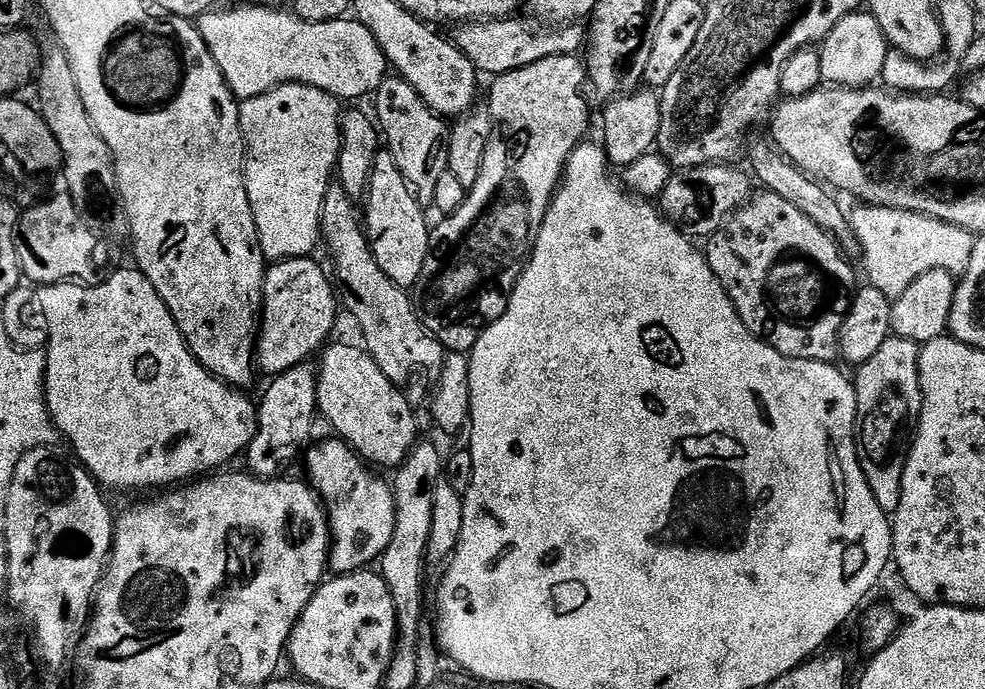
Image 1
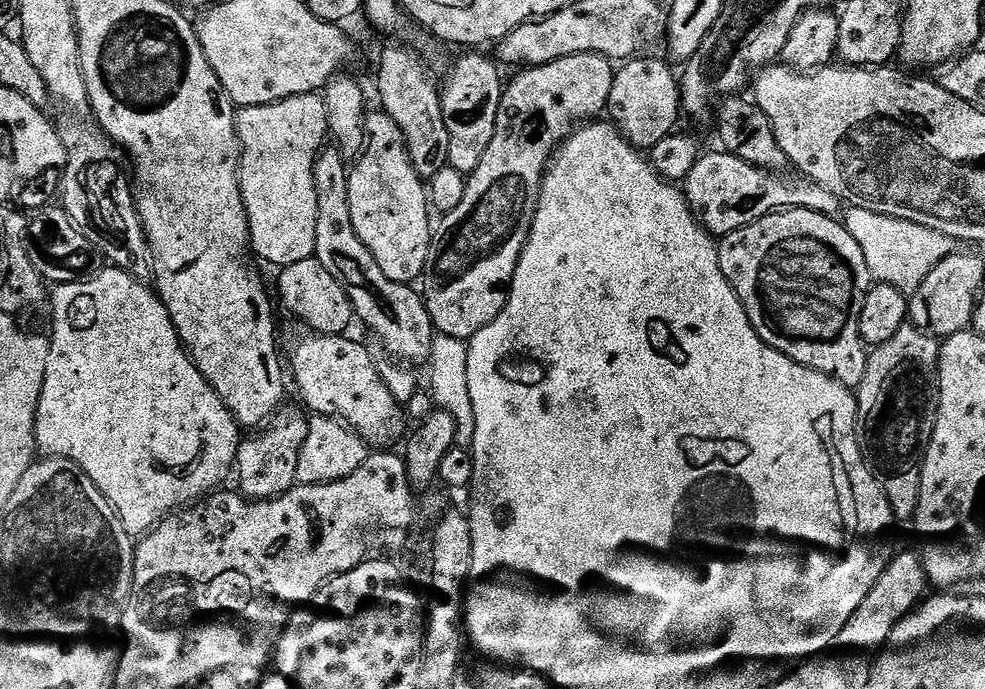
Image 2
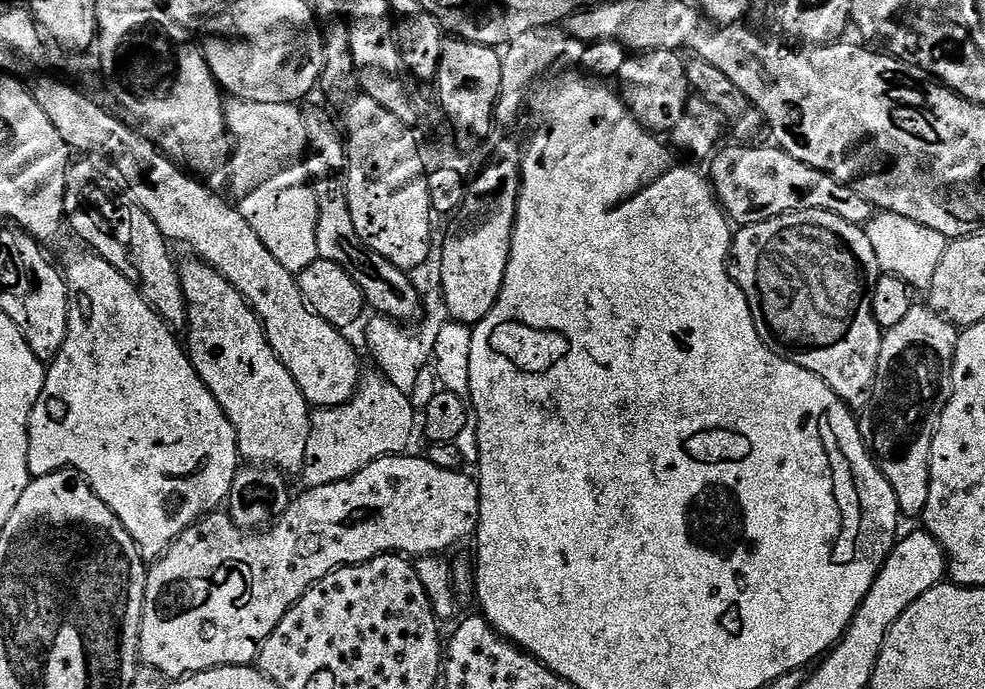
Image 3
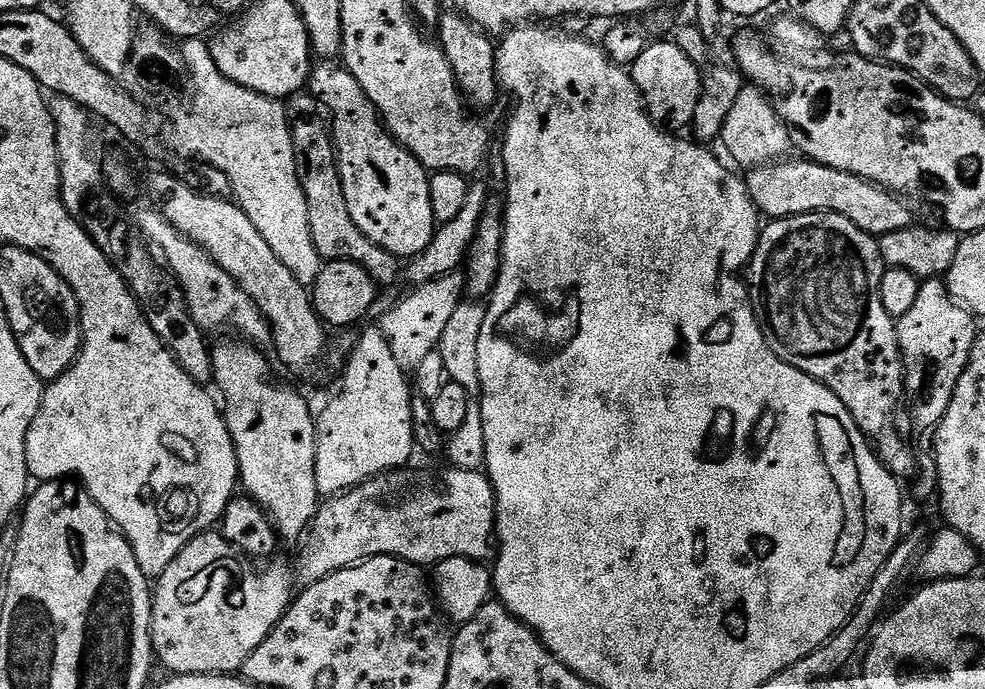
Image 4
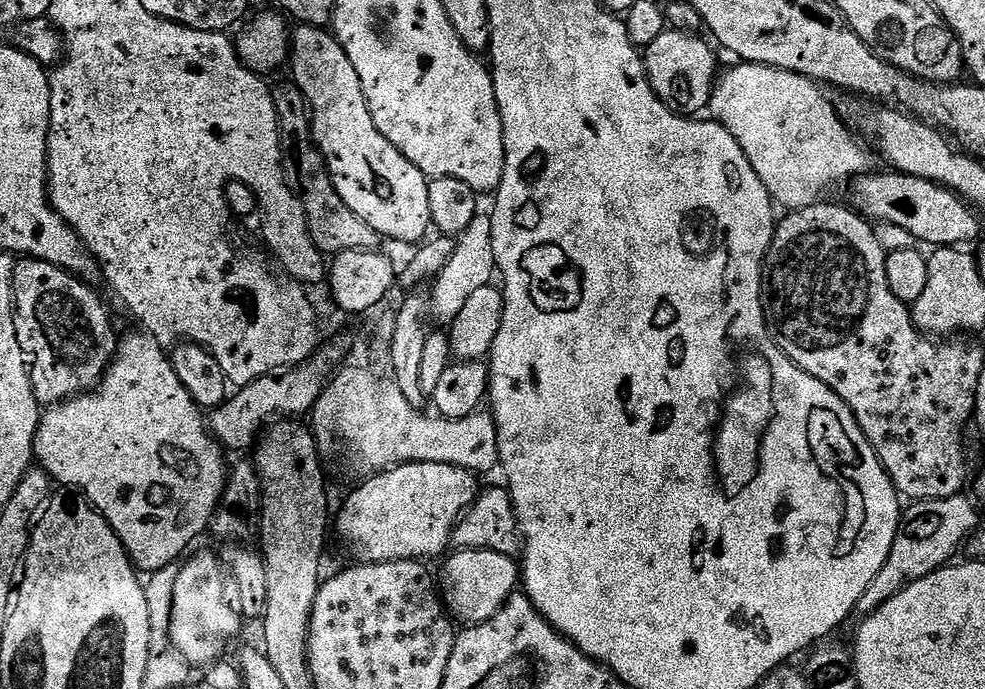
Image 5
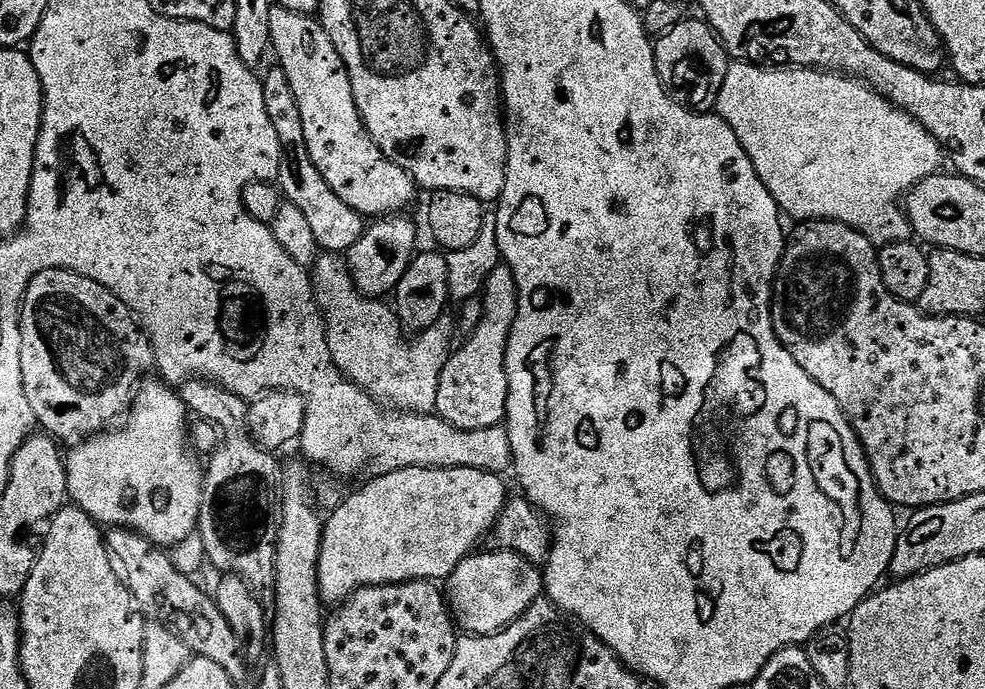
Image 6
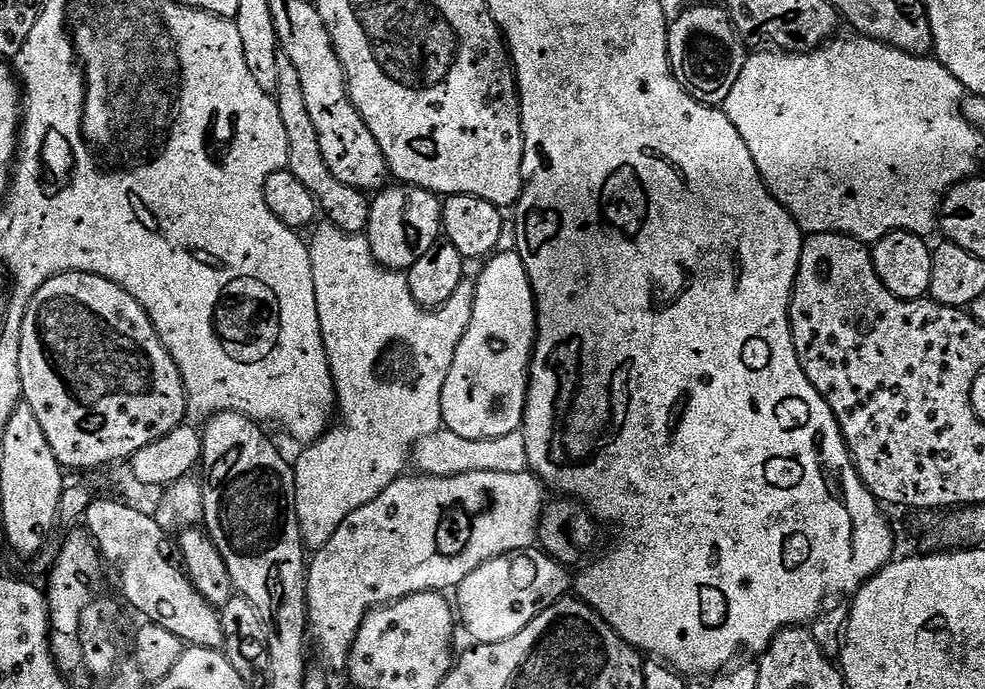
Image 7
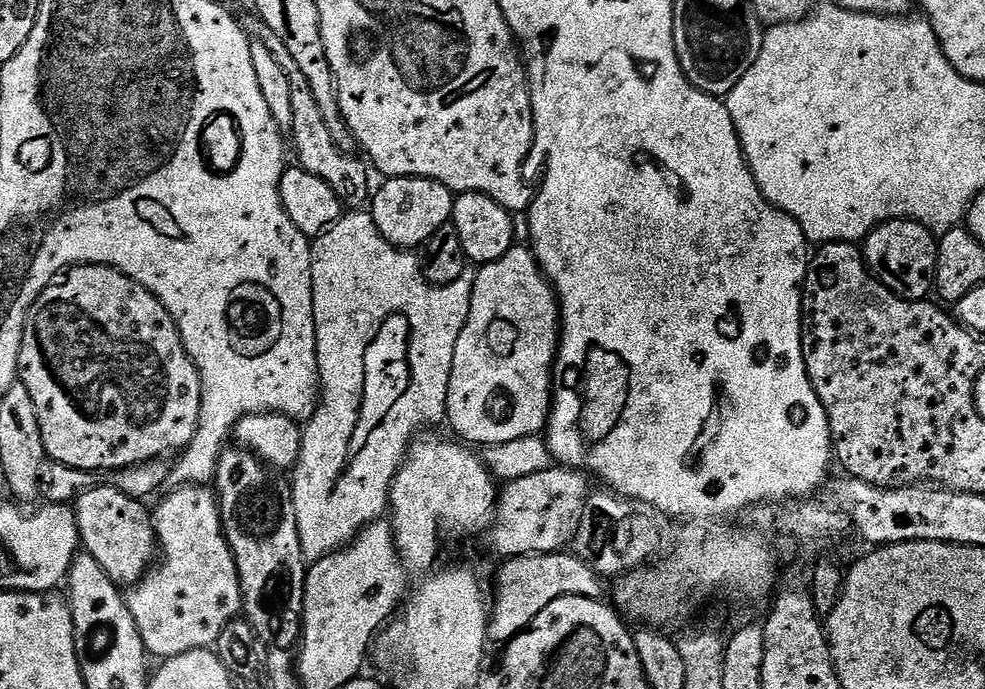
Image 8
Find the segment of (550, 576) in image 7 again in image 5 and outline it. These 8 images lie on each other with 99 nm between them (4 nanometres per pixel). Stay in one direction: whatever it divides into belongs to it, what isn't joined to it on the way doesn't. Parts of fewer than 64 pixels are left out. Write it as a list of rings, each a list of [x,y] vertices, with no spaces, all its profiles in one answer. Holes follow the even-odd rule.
[[[459,549],[451,553],[444,562],[442,574],[439,573],[438,576],[441,599],[449,615],[455,621],[462,621],[462,624],[468,626],[491,618],[509,599],[520,582],[517,561],[496,551]]]

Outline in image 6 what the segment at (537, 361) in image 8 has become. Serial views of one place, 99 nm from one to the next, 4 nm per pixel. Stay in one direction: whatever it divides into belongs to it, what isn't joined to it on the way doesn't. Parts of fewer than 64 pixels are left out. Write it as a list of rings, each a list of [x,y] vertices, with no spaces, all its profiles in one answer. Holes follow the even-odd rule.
[[[499,266],[490,274],[482,291],[484,313],[468,341],[449,356],[438,382],[435,415],[462,430],[486,430],[504,424],[508,401],[506,350],[518,310],[518,286],[511,268]]]

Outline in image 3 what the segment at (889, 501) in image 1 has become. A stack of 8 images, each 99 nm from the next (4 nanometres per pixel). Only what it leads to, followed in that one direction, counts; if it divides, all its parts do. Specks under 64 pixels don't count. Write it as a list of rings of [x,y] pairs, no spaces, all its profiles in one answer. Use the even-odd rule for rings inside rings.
[[[920,302],[913,303],[912,309],[906,314],[906,318],[902,318],[902,322],[898,322],[898,326],[887,329],[882,335],[882,350],[878,354],[878,370],[872,383],[872,399],[869,400],[868,407],[863,409],[858,423],[860,425],[860,437],[863,438],[864,445],[868,448],[868,453],[872,456],[872,460],[878,466],[880,473],[886,478],[886,482],[890,482],[890,490],[894,490],[894,498],[900,507],[900,515],[904,518],[908,518],[908,516],[923,517],[926,510],[926,502],[930,499],[930,454],[932,453],[932,439],[936,433],[936,427],[940,421],[942,410],[948,401],[948,395],[952,393],[952,363],[954,362],[954,354],[956,353],[957,335],[958,329],[955,324],[951,324],[949,320],[938,315],[935,310]]]

